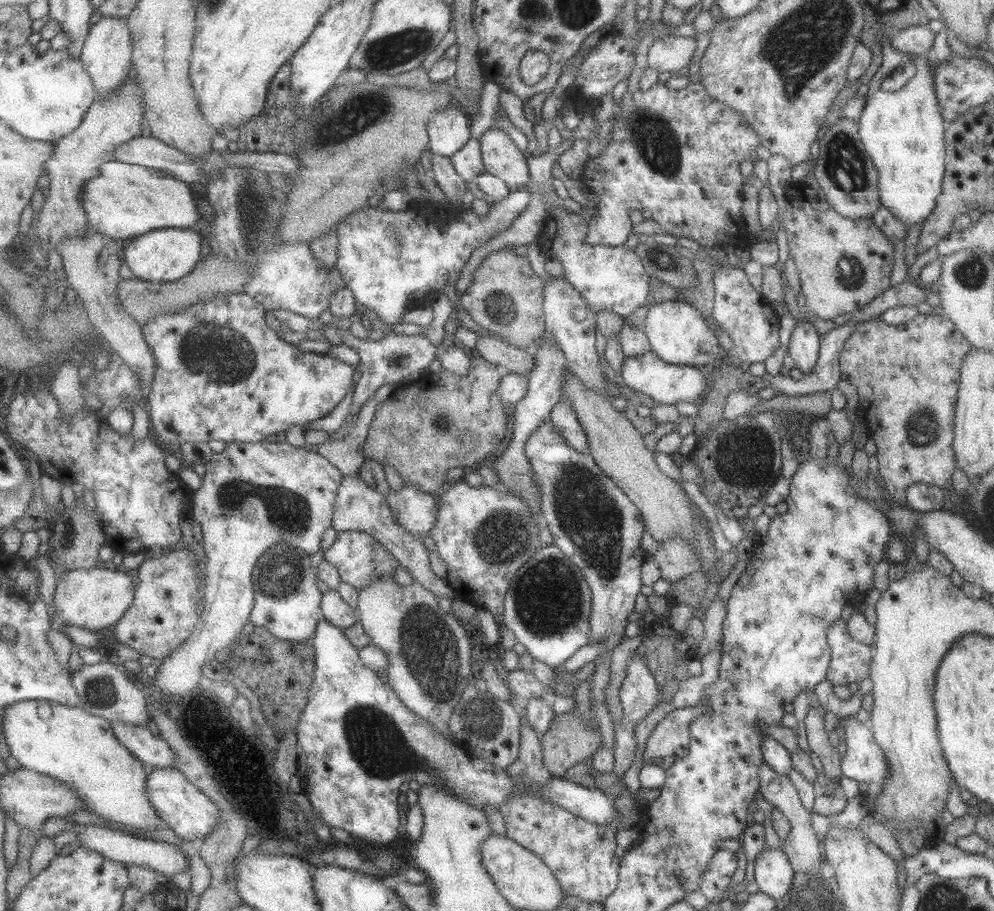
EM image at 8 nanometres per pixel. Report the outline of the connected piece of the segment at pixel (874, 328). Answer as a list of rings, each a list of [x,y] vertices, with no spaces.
[[[937,311],[931,314],[918,314],[913,320],[900,324],[900,326],[890,326],[882,320],[874,319],[868,322],[862,322],[846,339],[844,348],[840,352],[840,368],[841,378],[852,382],[856,386],[859,394],[859,402],[863,409],[863,420],[865,421],[868,436],[876,442],[878,446],[877,457],[879,465],[879,474],[884,478],[886,489],[889,494],[892,494],[894,502],[898,506],[906,506],[906,488],[914,483],[924,483],[932,486],[939,486],[945,490],[952,485],[952,475],[956,468],[956,455],[953,443],[954,442],[954,416],[956,409],[957,394],[960,384],[960,371],[962,371],[962,361],[966,359],[966,355],[972,349],[968,339],[956,328],[955,324],[945,315],[938,315]]]

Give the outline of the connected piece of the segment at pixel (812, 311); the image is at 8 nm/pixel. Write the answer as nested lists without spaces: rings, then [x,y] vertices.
[[[788,196],[784,220],[781,221],[788,239],[791,260],[796,264],[801,291],[806,299],[805,310],[811,317],[834,322],[838,316],[854,313],[886,292],[894,268],[894,248],[872,218],[848,219],[841,216],[828,202],[810,202],[806,198]]]

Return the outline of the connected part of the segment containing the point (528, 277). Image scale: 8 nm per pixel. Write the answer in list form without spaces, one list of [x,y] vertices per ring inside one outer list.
[[[508,248],[494,252],[482,262],[482,266],[474,273],[473,284],[462,297],[462,305],[482,328],[494,332],[496,336],[518,348],[534,351],[536,340],[540,340],[542,336],[548,336],[546,312],[544,312],[546,282],[535,271],[528,255],[518,256],[513,251],[514,248]]]

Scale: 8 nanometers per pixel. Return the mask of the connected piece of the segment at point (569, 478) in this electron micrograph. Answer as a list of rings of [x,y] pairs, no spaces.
[[[548,418],[532,434],[526,451],[542,487],[542,509],[556,536],[555,545],[583,568],[593,589],[591,642],[599,644],[609,634],[624,638],[626,618],[632,614],[640,594],[640,566],[646,558],[646,550],[640,544],[645,522],[641,510],[591,454],[579,452],[569,444],[568,438],[554,426],[553,418]]]

